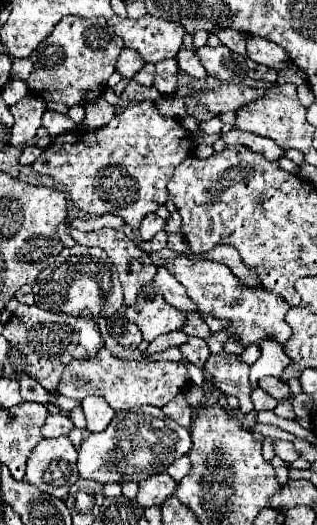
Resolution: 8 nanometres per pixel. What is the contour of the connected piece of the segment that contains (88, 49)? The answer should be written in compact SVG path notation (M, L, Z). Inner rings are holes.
M63 17L53 33L43 39L31 53L33 71L27 77L29 93L43 97L47 103L89 105L107 89L107 79L115 71L115 61L123 49L123 39L107 25L103 17Z

